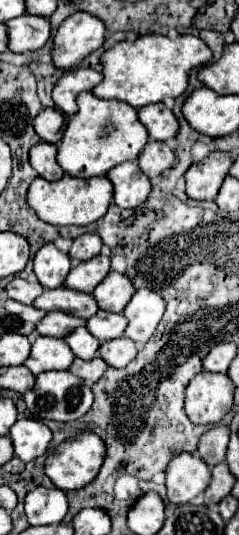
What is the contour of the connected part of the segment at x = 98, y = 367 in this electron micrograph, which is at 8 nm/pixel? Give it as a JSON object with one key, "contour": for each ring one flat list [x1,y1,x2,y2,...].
{"contour":[[96,356,96,358,88,360,88,362,76,358,76,360,72,362,72,366,70,366,70,372,72,372,72,374,78,374,78,378,86,380,88,384,94,384,94,382,106,372,106,368,108,368,108,364,106,364,100,356]]}

